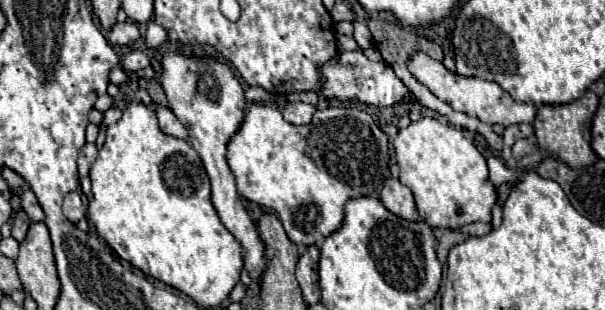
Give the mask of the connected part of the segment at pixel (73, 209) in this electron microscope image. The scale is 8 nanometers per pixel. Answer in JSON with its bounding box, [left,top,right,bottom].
[63,191,87,223]

